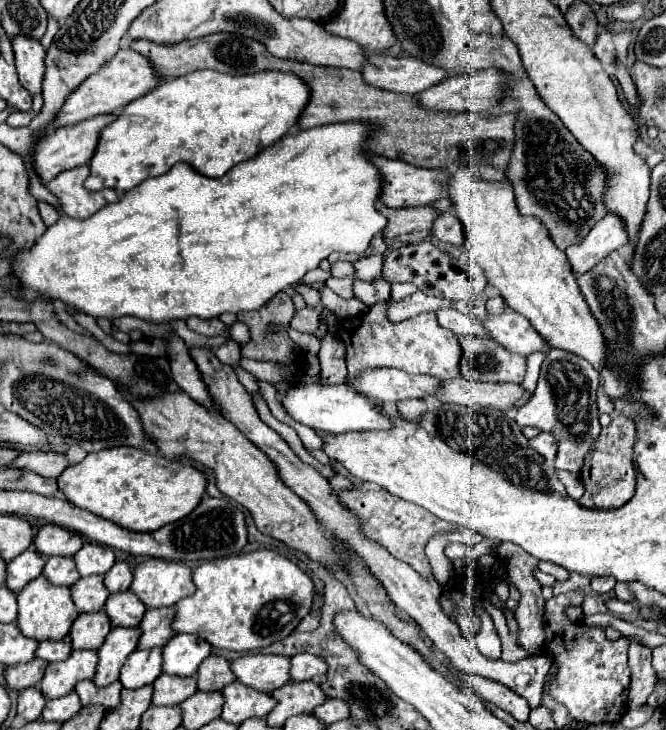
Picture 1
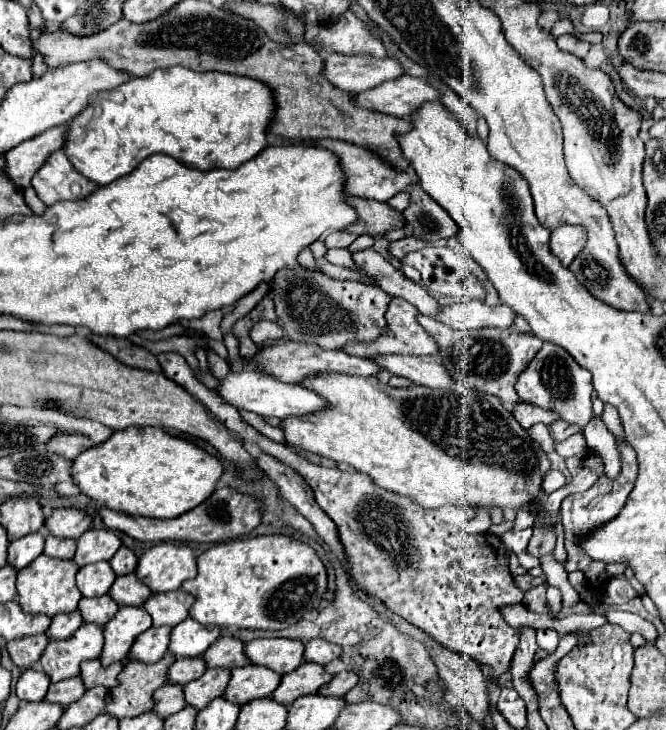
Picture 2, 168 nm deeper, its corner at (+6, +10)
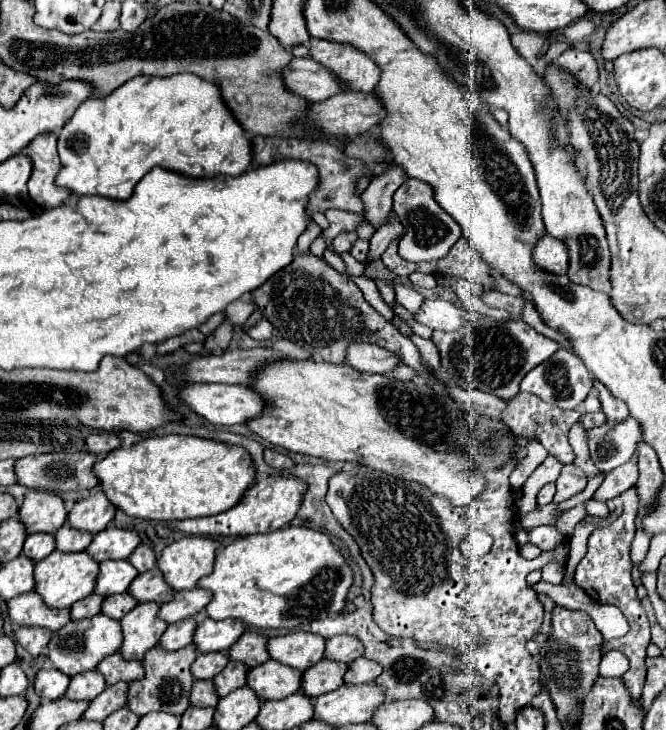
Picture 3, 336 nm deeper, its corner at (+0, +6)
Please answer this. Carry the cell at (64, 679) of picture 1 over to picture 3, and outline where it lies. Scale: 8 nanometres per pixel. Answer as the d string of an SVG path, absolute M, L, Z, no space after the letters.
M104 614L86 618L86 620L78 620L78 622L68 622L62 630L52 634L52 640L48 644L48 658L52 660L56 670L62 670L64 674L68 674L70 678L80 674L80 672L88 672L92 668L96 668L96 664L118 652L118 648L122 646L122 628L120 622L114 618L108 618Z

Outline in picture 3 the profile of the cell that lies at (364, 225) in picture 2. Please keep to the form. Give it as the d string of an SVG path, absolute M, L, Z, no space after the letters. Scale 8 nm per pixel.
M326 210L326 218L330 222L328 230L322 230L322 236L332 242L336 236L344 232L354 232L362 222L366 222L364 214L352 214L344 210Z

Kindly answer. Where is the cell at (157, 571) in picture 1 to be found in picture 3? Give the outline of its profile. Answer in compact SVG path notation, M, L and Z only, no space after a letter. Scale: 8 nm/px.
M186 536L168 544L156 564L172 590L190 590L200 578L212 574L214 552L218 546L220 544L212 538Z

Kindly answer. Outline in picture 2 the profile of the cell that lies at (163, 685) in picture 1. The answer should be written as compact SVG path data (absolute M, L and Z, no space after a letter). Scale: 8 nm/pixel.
M202 656L196 658L178 658L170 670L168 670L168 682L170 684L188 684L196 678L200 678L206 670L206 660Z

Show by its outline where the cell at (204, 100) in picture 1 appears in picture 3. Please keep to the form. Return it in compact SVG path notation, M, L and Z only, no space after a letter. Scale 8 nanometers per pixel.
M174 74L168 78L136 76L108 96L92 96L82 102L60 130L58 154L62 162L62 170L56 176L58 186L70 188L78 196L88 194L126 200L152 166L162 166L192 178L216 174L240 176L250 168L252 140L240 122L228 114L228 106L224 106L224 98L220 98L220 88L216 84L204 82L194 74Z

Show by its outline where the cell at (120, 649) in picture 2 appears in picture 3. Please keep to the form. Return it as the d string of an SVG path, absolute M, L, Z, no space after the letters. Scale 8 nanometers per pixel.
M144 602L130 610L122 620L122 648L120 654L124 660L142 660L144 654L156 646L160 634L166 630L166 622L158 614L160 604Z

